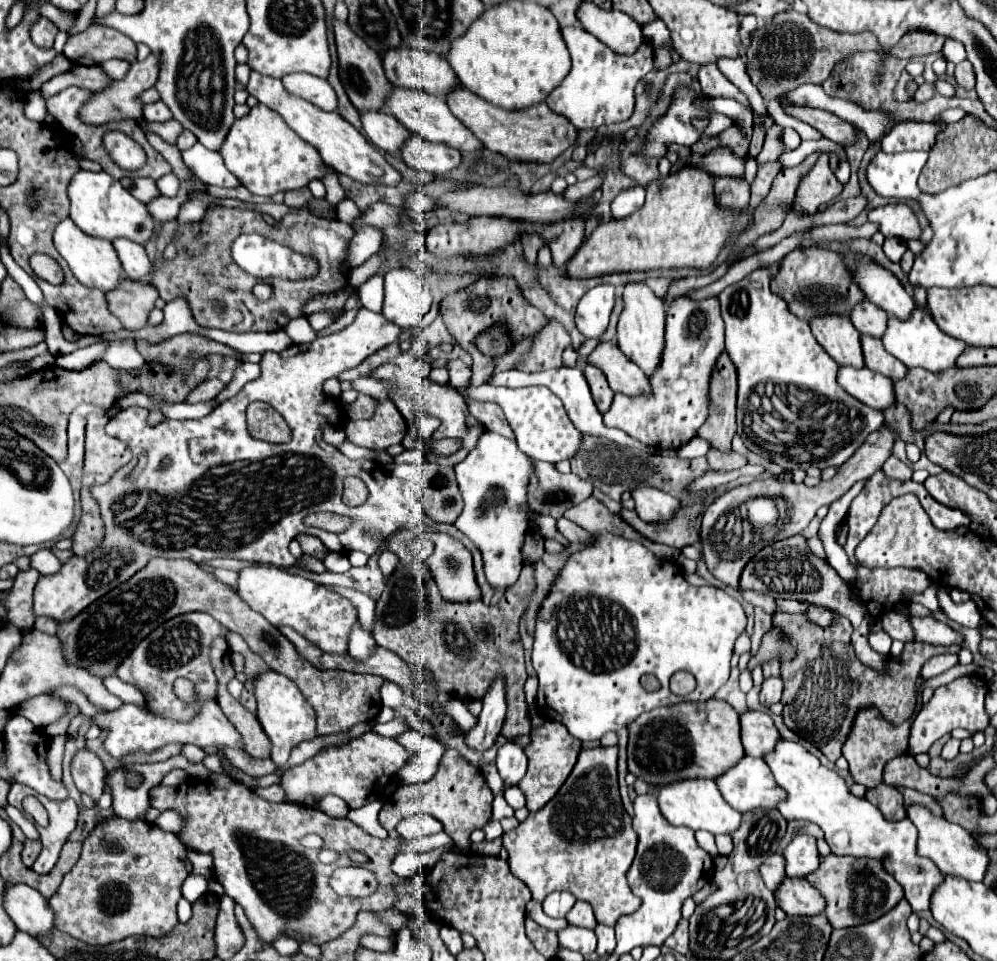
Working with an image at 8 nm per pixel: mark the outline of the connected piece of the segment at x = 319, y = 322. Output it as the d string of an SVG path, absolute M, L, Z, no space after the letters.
M325 312L311 314L307 320L309 320L309 324L311 324L311 328L313 328L315 332L319 332L319 330L327 328L329 324L333 324L333 316L331 316L331 314L325 314Z

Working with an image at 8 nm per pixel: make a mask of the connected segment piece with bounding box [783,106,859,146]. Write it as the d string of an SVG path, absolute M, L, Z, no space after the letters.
M783 106L783 110L807 124L811 124L815 130L819 130L827 140L841 144L841 146L853 146L857 144L857 130L851 122L841 120L839 116L827 112L827 110L815 110L815 108L801 108L801 106Z

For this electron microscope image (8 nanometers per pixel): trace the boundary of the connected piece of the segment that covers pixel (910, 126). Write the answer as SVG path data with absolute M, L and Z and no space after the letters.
M905 122L897 124L885 138L883 150L885 152L907 152L907 150L925 150L929 152L937 140L937 134L943 130L945 124L941 122Z

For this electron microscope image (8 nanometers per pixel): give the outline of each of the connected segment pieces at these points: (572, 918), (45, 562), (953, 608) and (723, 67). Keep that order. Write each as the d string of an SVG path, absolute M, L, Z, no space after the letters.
M577 900L575 906L569 910L567 922L575 924L575 926L585 926L585 928L591 928L591 930L597 926L597 920L593 916L591 904L589 902L583 902L583 900Z
M47 548L35 552L33 556L29 556L29 560L31 560L31 566L33 566L39 574L53 574L53 572L57 572L57 570L61 568L61 562L59 562L59 560L53 556L53 552L47 550Z
M937 588L937 600L939 600L939 606L949 620L953 620L953 622L957 622L959 626L965 626L965 628L977 628L979 626L981 614L979 614L977 606L973 606L971 600L963 602L963 604L955 604L951 600L949 592L941 590L941 588Z
M719 58L717 60L717 68L747 96L751 108L757 112L757 114L767 114L767 108L765 108L765 102L759 94L759 90L749 82L749 76L747 76L747 70L745 70L745 60L743 58Z

